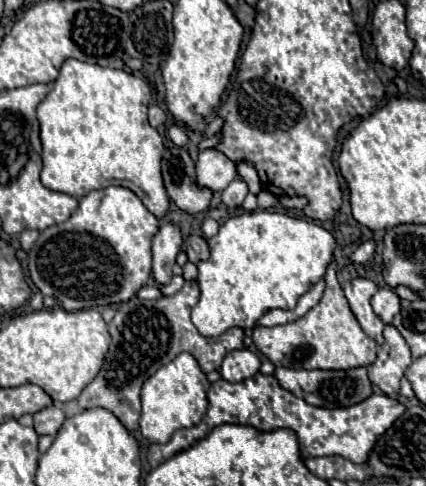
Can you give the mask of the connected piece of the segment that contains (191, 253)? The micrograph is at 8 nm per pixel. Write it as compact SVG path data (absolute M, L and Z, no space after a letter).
M188 239L186 243L186 253L188 253L188 259L192 263L198 263L202 259L208 259L210 257L210 249L208 249L208 243L206 239Z

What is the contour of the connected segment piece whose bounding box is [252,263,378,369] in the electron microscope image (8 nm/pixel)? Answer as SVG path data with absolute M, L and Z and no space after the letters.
M336 263L326 271L326 289L316 307L312 307L304 317L276 327L254 327L254 345L264 353L276 367L296 367L296 369L350 369L360 365L372 365L376 359L378 345L372 337L364 333L348 301L336 281Z

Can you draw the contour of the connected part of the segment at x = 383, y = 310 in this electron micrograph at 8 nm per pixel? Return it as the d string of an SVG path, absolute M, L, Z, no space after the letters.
M378 289L372 297L372 309L384 323L390 323L400 313L400 297L392 289Z

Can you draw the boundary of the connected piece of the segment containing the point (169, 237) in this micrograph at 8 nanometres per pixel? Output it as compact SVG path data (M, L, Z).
M162 223L160 231L152 239L152 275L158 285L168 285L172 279L172 267L180 253L182 237L174 223Z

